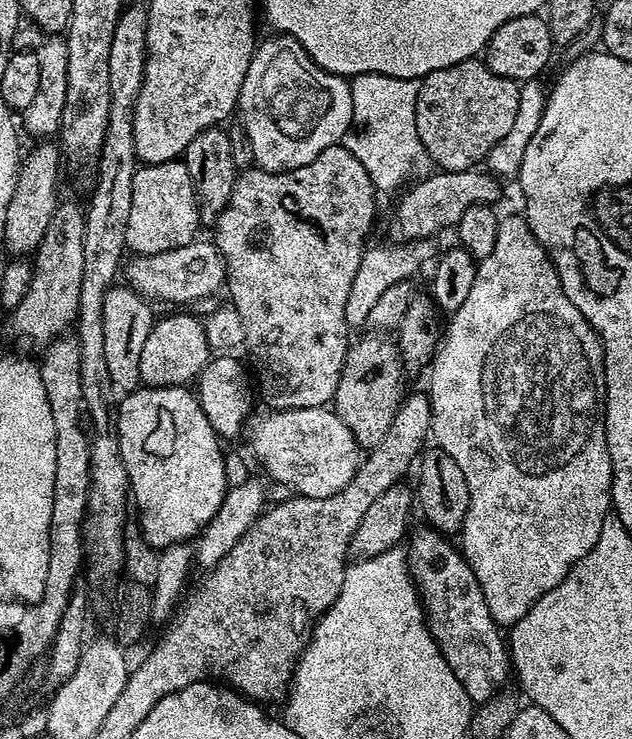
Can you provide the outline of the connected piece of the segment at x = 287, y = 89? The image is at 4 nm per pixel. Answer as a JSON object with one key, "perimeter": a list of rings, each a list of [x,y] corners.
{"perimeter":[[[268,34],[256,45],[240,87],[238,120],[252,143],[254,161],[266,172],[306,166],[330,146],[341,143],[352,126],[352,86],[310,58],[292,36]]]}

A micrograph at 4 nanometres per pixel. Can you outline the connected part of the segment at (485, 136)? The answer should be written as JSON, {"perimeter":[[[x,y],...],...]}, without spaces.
{"perimeter":[[[480,58],[463,60],[423,77],[418,90],[416,121],[418,138],[422,138],[429,161],[445,172],[483,165],[495,143],[515,126],[520,92],[517,81],[494,74]]]}

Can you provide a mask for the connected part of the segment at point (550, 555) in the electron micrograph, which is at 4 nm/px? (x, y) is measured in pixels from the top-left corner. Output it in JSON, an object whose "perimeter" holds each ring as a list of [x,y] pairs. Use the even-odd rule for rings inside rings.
{"perimeter":[[[520,214],[508,217],[505,215],[501,219],[498,226],[498,238],[494,241],[494,250],[490,250],[490,254],[486,254],[486,258],[477,263],[476,273],[474,274],[474,286],[470,289],[470,295],[466,297],[466,302],[462,302],[462,306],[458,306],[456,312],[451,313],[449,320],[452,321],[449,322],[448,329],[444,332],[444,341],[441,342],[440,348],[438,344],[430,360],[430,363],[432,363],[432,381],[429,382],[428,388],[426,387],[426,395],[432,401],[432,430],[430,436],[434,441],[435,447],[441,448],[446,454],[450,454],[450,458],[454,458],[454,462],[458,462],[458,467],[462,469],[462,474],[466,474],[466,486],[470,486],[470,510],[466,510],[466,522],[458,533],[458,544],[464,553],[464,559],[468,561],[468,564],[474,570],[474,578],[478,578],[478,586],[482,586],[484,597],[486,598],[486,606],[490,606],[490,614],[494,618],[494,622],[501,626],[511,626],[518,623],[526,615],[530,610],[530,606],[534,606],[534,602],[538,598],[542,598],[542,594],[554,590],[554,586],[558,586],[558,582],[562,582],[562,578],[566,578],[566,574],[574,564],[577,564],[582,558],[586,558],[586,554],[590,554],[590,550],[594,550],[594,546],[598,542],[598,534],[604,525],[604,519],[613,511],[612,463],[610,462],[610,450],[606,446],[606,426],[604,425],[604,399],[606,398],[604,347],[600,341],[600,335],[592,329],[590,322],[586,322],[586,318],[578,310],[578,306],[574,306],[574,302],[570,302],[570,298],[566,298],[566,294],[562,290],[562,282],[558,278],[556,268],[552,264],[552,259],[548,257],[547,250],[540,245],[538,238],[534,238],[528,221]]]}

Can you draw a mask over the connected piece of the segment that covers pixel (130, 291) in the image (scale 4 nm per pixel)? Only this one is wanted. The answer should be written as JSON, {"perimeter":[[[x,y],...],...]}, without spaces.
{"perimeter":[[[109,287],[102,306],[103,345],[106,349],[106,366],[110,369],[110,382],[121,393],[127,394],[141,387],[142,349],[154,323],[153,305],[132,287]]]}

